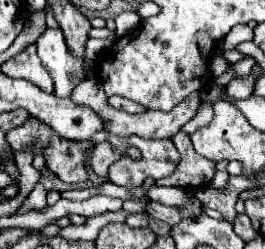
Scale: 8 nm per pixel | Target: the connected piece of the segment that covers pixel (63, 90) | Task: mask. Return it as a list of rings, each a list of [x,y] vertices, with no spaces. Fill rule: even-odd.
[[[47,29],[37,41],[37,53],[55,81],[55,95],[69,97],[85,77],[85,61],[71,55],[61,29]]]

